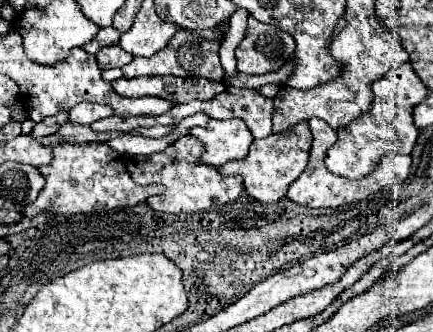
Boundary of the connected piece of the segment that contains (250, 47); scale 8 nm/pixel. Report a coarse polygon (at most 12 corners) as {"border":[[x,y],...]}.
{"border":[[248,18],[236,70],[268,74],[294,58],[294,38]]}

